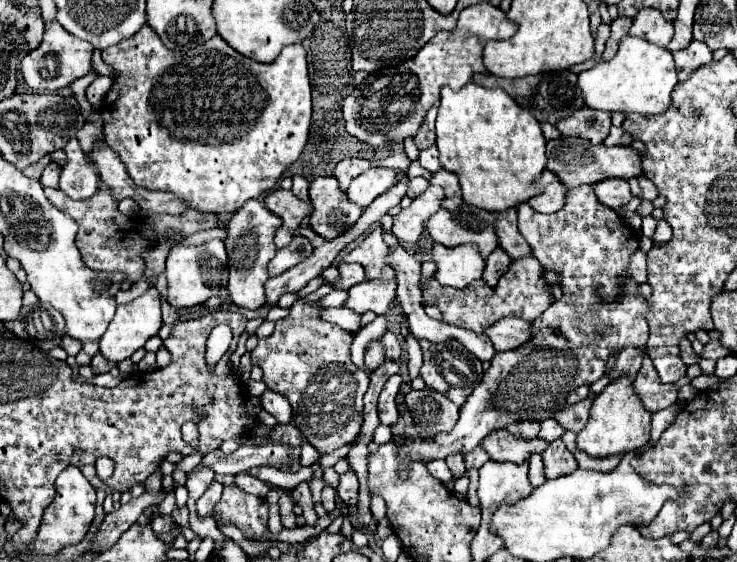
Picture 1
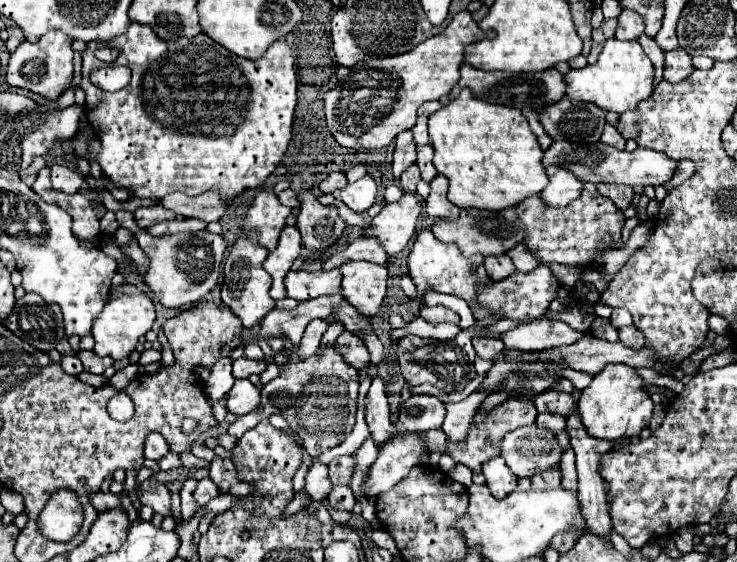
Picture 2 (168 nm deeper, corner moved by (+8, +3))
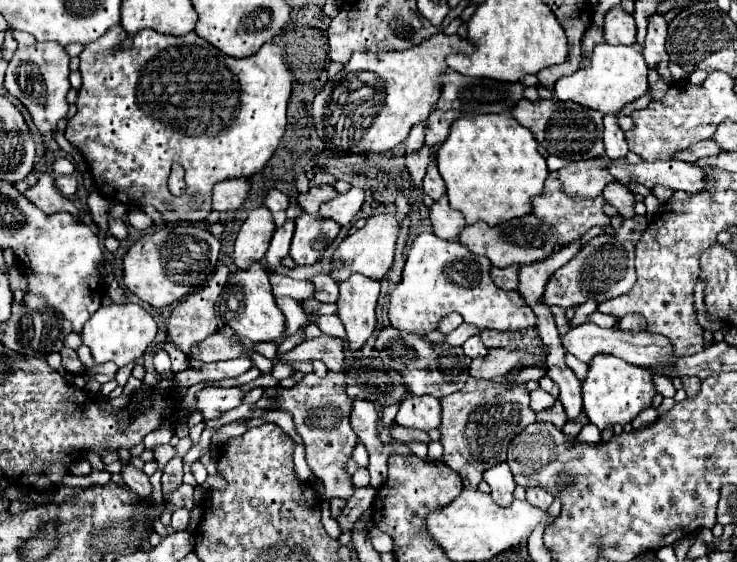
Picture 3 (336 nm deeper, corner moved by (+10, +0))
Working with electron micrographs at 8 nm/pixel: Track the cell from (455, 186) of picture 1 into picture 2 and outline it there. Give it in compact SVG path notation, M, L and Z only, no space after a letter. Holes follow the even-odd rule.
M436 175L436 179L430 183L432 191L426 199L426 215L432 219L446 219L446 221L456 221L460 215L460 209L452 205L446 199L448 193L448 181L442 175Z

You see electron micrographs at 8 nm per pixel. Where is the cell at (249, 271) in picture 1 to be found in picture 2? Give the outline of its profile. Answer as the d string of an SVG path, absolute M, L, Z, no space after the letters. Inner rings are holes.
M248 233L246 237L240 235L226 257L224 265L224 283L222 283L222 303L230 307L230 311L242 321L244 327L252 327L266 317L268 311L276 307L276 301L268 295L272 277L264 271L262 263L268 257L268 251L258 245L258 235Z

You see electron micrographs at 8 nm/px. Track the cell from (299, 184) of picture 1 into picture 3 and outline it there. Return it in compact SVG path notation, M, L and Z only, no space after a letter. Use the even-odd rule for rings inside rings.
M270 190L268 196L264 198L264 204L266 204L272 212L285 211L286 208L288 208L288 196L282 194L280 190Z

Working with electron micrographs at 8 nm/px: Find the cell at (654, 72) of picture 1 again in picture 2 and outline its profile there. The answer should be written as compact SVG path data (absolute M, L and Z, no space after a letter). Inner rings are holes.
M608 39L602 47L602 53L594 65L586 65L584 69L570 69L564 75L566 95L580 101L590 101L604 111L632 111L636 105L652 95L654 67L646 53L642 51L638 41L618 41Z

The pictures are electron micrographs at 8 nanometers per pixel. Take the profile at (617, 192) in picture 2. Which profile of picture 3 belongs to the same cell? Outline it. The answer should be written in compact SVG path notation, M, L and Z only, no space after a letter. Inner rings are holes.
M616 182L608 184L604 188L602 196L606 198L608 204L612 204L620 212L622 218L632 218L634 216L634 202L636 202L634 194L628 188L624 188L622 184L616 184Z

